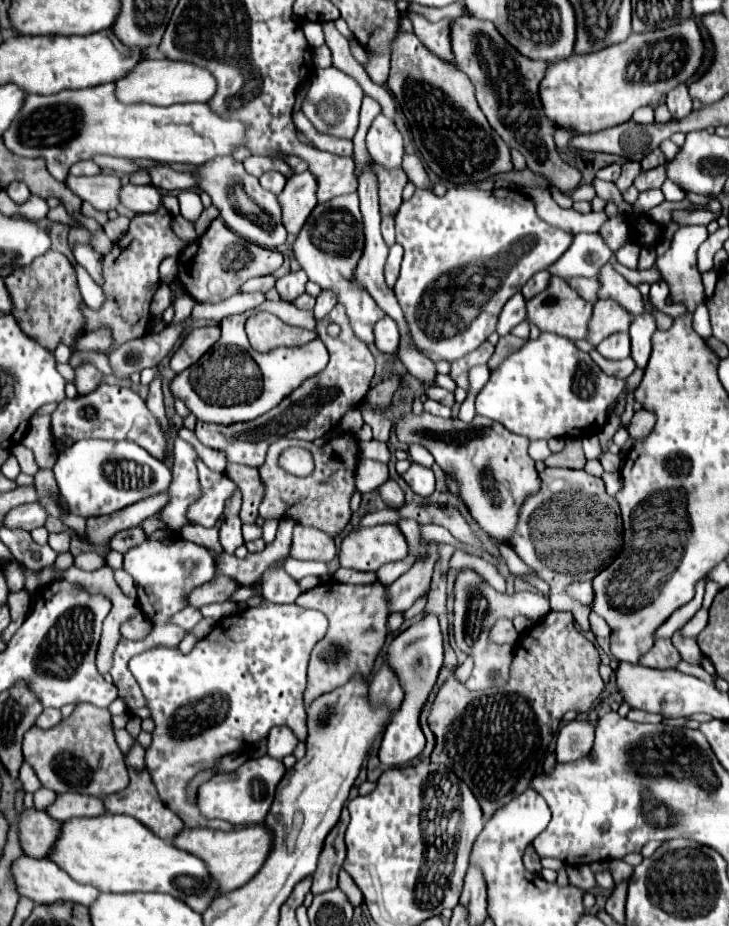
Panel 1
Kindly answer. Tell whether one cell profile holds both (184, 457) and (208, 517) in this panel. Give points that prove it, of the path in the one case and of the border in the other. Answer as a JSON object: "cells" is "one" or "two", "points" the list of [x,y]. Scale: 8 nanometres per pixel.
{"cells":"two","points":[[190,523],[190,520],[187,518],[187,512],[202,496],[202,488],[195,464],[198,457]]}

